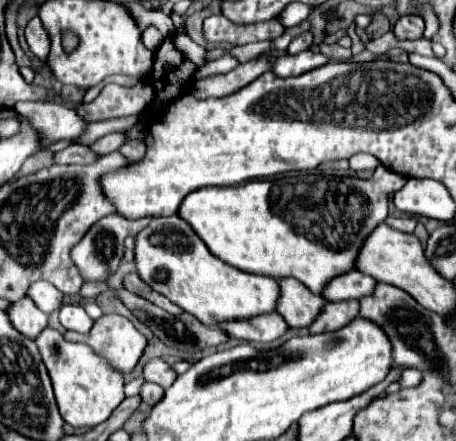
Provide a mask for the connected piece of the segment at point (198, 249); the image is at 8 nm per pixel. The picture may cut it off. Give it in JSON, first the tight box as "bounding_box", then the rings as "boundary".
{"bounding_box":[135,216,277,326],"boundary":[[[179,216],[153,218],[151,224],[135,236],[135,264],[139,278],[147,286],[167,296],[181,310],[201,318],[207,326],[273,312],[273,302],[277,302],[275,278],[249,274],[221,262]]]}

